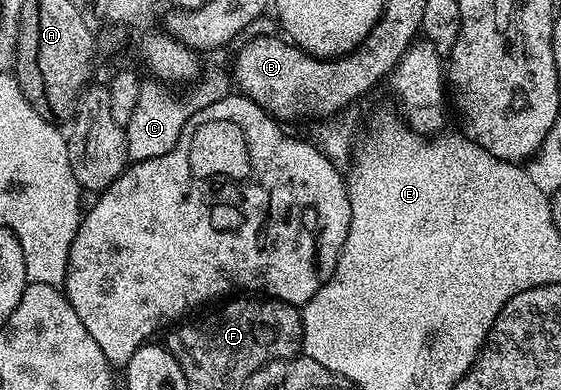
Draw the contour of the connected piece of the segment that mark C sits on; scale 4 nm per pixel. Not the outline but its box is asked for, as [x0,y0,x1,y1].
[124,69,232,162]

